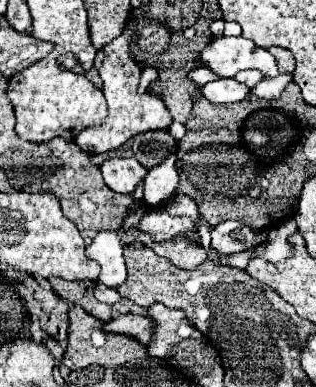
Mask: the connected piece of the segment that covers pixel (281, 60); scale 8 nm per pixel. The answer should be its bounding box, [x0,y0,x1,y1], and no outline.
[268,47,294,73]

